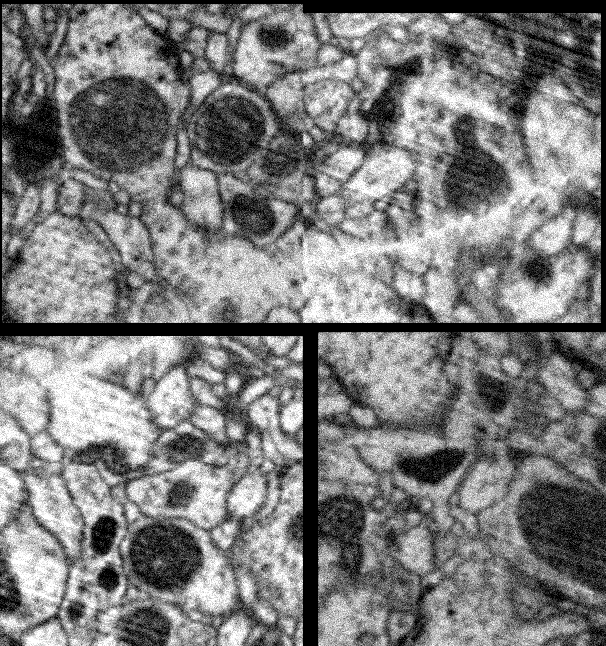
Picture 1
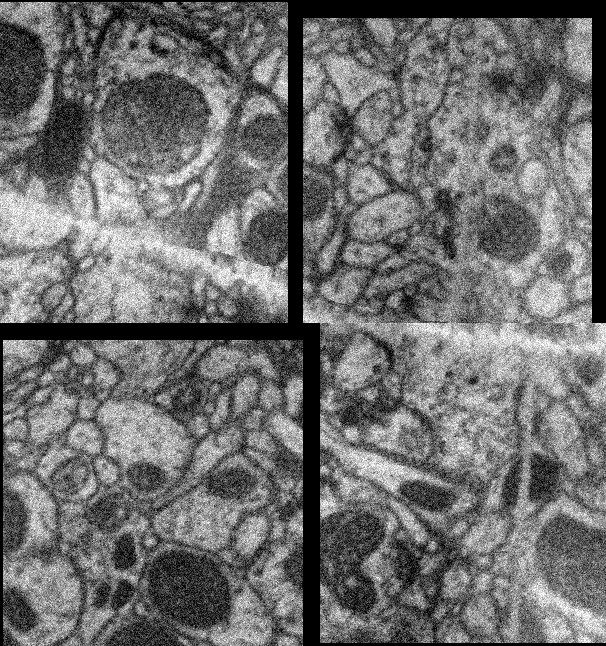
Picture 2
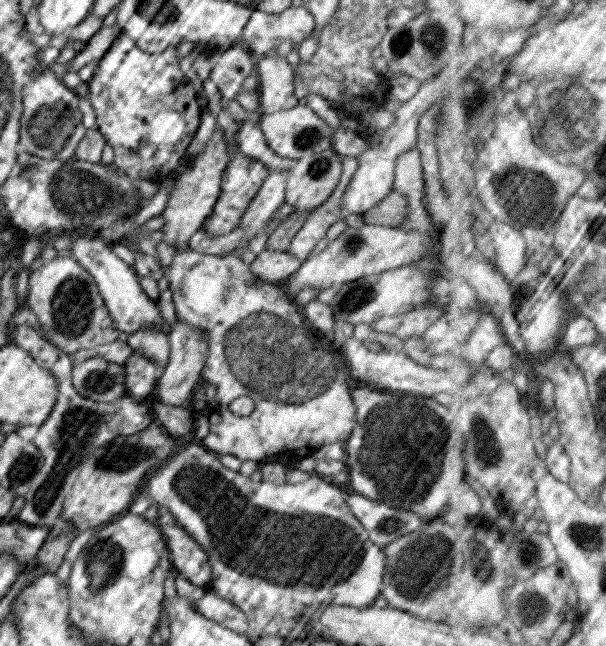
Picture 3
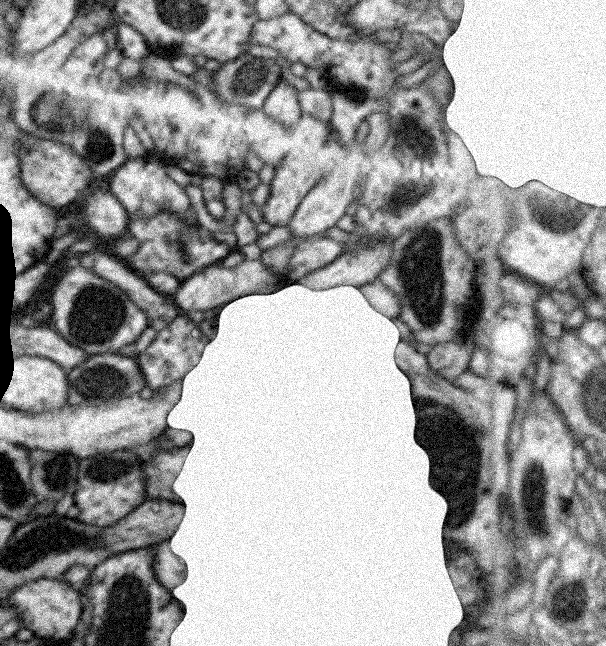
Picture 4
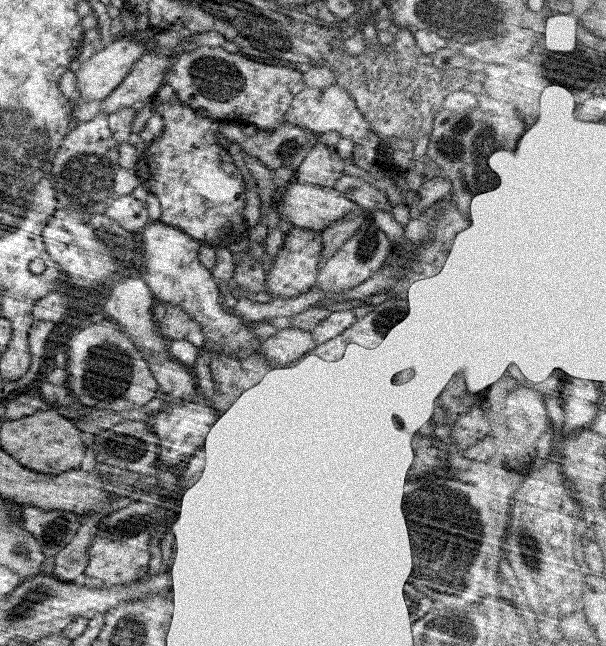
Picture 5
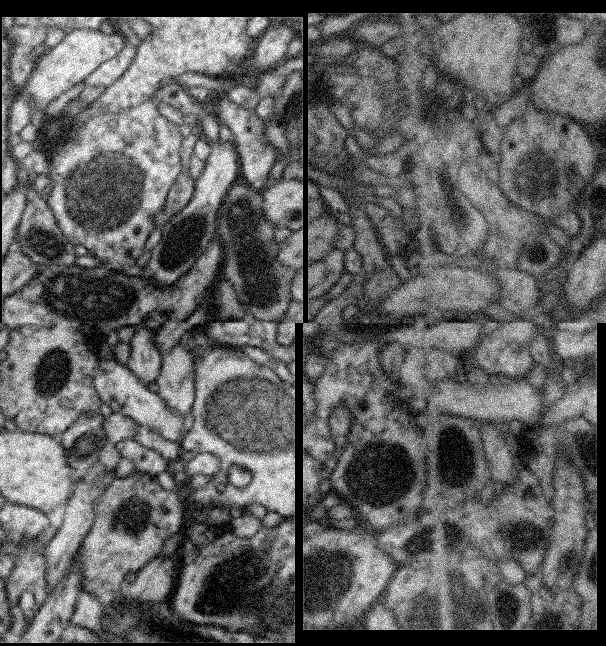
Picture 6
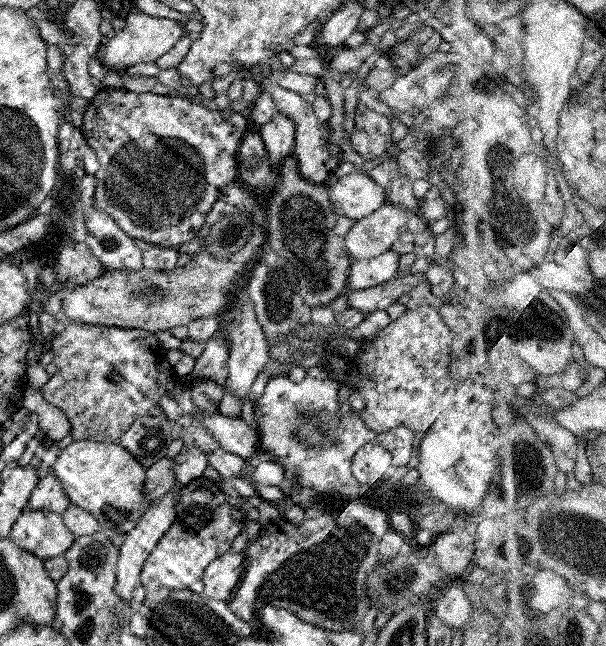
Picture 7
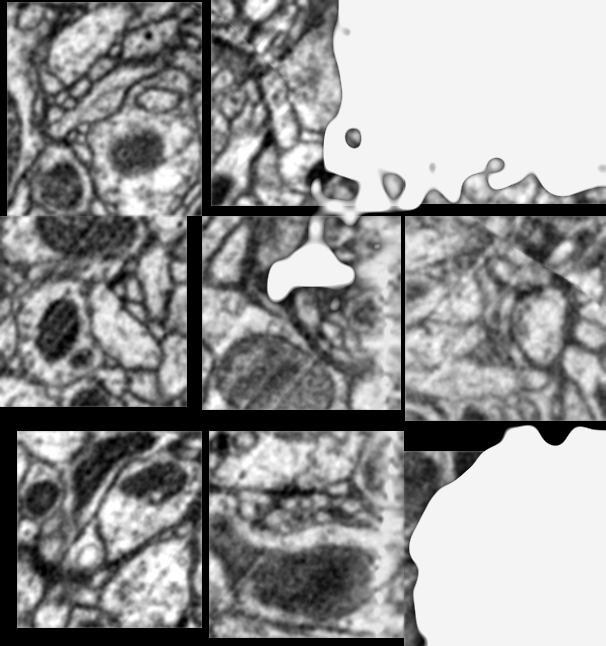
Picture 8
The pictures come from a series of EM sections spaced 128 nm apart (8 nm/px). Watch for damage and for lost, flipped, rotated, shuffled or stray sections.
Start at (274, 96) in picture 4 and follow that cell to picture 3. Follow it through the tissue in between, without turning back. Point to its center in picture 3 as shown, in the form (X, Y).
(277, 89)

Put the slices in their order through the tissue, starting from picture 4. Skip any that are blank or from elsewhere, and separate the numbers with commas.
4, 5, 3, 8, 6, 7, 2, 1

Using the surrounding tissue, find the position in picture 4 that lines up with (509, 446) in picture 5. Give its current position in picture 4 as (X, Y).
(506, 358)

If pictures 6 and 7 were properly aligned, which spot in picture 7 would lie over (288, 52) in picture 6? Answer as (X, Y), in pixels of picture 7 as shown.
(342, 49)

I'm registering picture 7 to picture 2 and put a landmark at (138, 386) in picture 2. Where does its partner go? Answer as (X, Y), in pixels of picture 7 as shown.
(101, 425)

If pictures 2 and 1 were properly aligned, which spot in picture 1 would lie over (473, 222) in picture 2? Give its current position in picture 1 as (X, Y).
(436, 193)

